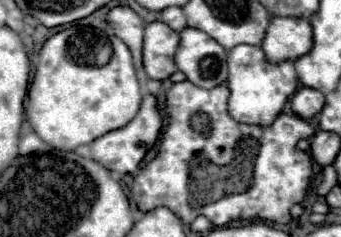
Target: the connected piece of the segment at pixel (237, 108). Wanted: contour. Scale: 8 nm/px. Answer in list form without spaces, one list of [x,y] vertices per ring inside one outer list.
[[[237,45],[229,51],[229,113],[235,121],[247,125],[271,125],[279,113],[283,113],[285,103],[291,99],[291,93],[297,89],[297,73],[293,63],[271,65],[261,47],[255,45]]]

